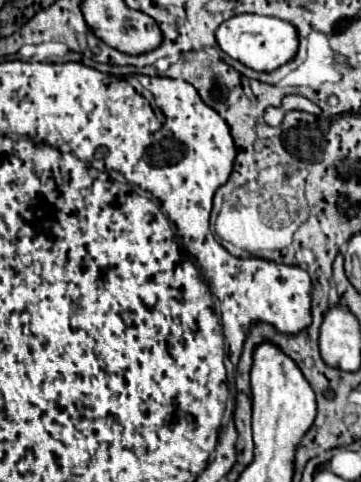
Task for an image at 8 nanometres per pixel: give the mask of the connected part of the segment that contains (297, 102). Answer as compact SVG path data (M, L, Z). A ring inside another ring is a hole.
M286 96L282 102L284 110L304 110L304 112L312 112L312 114L320 114L320 108L314 106L310 100L302 98L302 96Z

